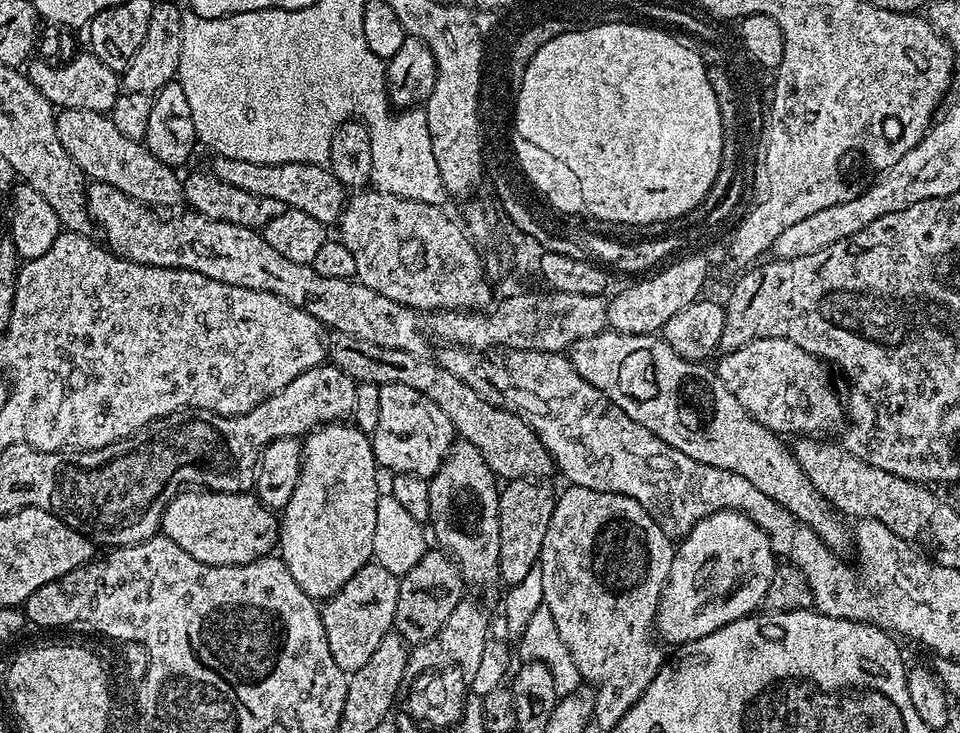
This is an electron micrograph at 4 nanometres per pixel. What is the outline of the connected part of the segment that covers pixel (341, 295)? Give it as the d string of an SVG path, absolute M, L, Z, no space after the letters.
M89 183L86 188L88 198L88 214L98 227L104 231L103 243L107 245L116 255L124 257L126 260L133 260L135 264L145 264L146 266L154 266L155 268L185 268L191 272L202 274L206 278L214 278L223 284L230 286L242 286L250 290L258 290L259 292L269 292L278 298L282 298L286 302L290 302L290 306L298 306L298 310L306 310L314 319L319 320L325 329L335 330L337 333L345 336L357 336L366 342L374 342L374 346L386 346L394 350L406 350L407 352L416 352L424 344L424 328L420 325L422 319L421 313L414 308L407 308L404 304L394 302L390 298L386 298L382 294L378 294L374 290L370 290L370 286L361 284L359 280L353 278L351 280L343 280L342 278L322 278L322 274L318 274L318 270L314 270L311 264L299 264L298 262L290 262L290 258L285 258L283 254L278 254L278 250L274 250L274 246L270 246L270 242L264 240L263 235L257 229L247 228L246 226L234 226L230 222L218 222L214 218L206 218L200 212L191 210L185 211L185 216L176 216L173 220L163 220L159 211L153 210L147 204L139 204L134 198L130 198L122 190L118 190L114 186L106 186L105 184Z

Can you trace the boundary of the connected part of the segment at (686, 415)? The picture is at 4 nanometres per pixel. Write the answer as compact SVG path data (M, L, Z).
M605 330L594 334L590 338L582 338L578 343L573 344L570 349L570 359L574 370L590 382L590 386L598 389L618 410L630 414L634 422L646 426L662 442L674 446L674 450L682 450L694 462L702 462L710 466L718 466L722 470L730 470L734 474L742 474L748 482L758 490L762 490L770 499L778 502L782 507L801 524L804 524L833 552L835 556L848 558L854 552L854 532L851 527L847 528L845 517L832 507L818 490L806 478L802 466L798 466L796 456L792 453L791 447L783 444L777 433L762 426L738 403L738 398L726 390L722 378L717 376L715 371L704 362L687 360L682 358L664 341L659 335L649 334L622 334Z

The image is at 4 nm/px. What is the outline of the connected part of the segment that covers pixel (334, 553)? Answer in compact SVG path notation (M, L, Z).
M351 423L325 424L308 433L302 452L300 481L294 486L294 494L290 494L290 502L286 502L278 520L278 555L290 574L294 574L294 582L313 600L323 602L338 594L338 590L373 559L374 518L382 492L376 489L378 465L369 433L361 432Z

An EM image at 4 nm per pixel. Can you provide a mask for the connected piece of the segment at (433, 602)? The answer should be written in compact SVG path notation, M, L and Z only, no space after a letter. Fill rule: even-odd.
M443 550L425 552L418 566L414 566L406 575L400 577L394 631L409 646L434 638L434 634L438 634L438 630L446 626L446 618L454 614L454 606L458 606L458 602L465 599L464 591L466 585L455 560Z

